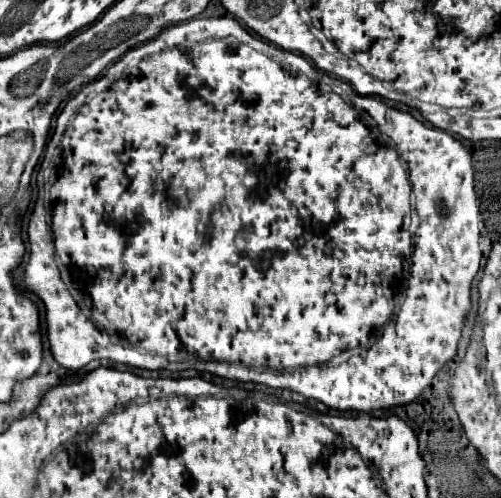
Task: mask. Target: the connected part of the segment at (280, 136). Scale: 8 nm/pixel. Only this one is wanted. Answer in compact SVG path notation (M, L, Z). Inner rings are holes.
M231 16L197 17L172 25L156 39L130 49L112 63L104 75L90 81L78 95L74 95L58 115L54 135L46 145L38 171L37 187L41 197L37 195L38 201L28 223L30 259L22 273L22 285L46 303L50 351L66 369L76 371L94 359L110 359L140 369L198 369L226 379L292 389L340 411L390 409L412 403L458 351L458 341L472 309L472 281L478 274L482 259L482 247L478 249L478 241L484 223L472 175L470 153L450 133L430 129L412 117L412 113L390 107L376 97L358 95L348 83L340 79L334 81L330 75L308 65L302 55L284 51L274 43L254 37ZM382 131L386 131L386 135L396 143L396 151L380 135ZM411 264L412 277L406 301L394 316ZM66 319L76 319L76 323L72 321L72 327L66 327ZM66 329L78 329L82 331L82 337L80 333L78 337L74 333L58 333ZM338 357L352 359L340 363Z

